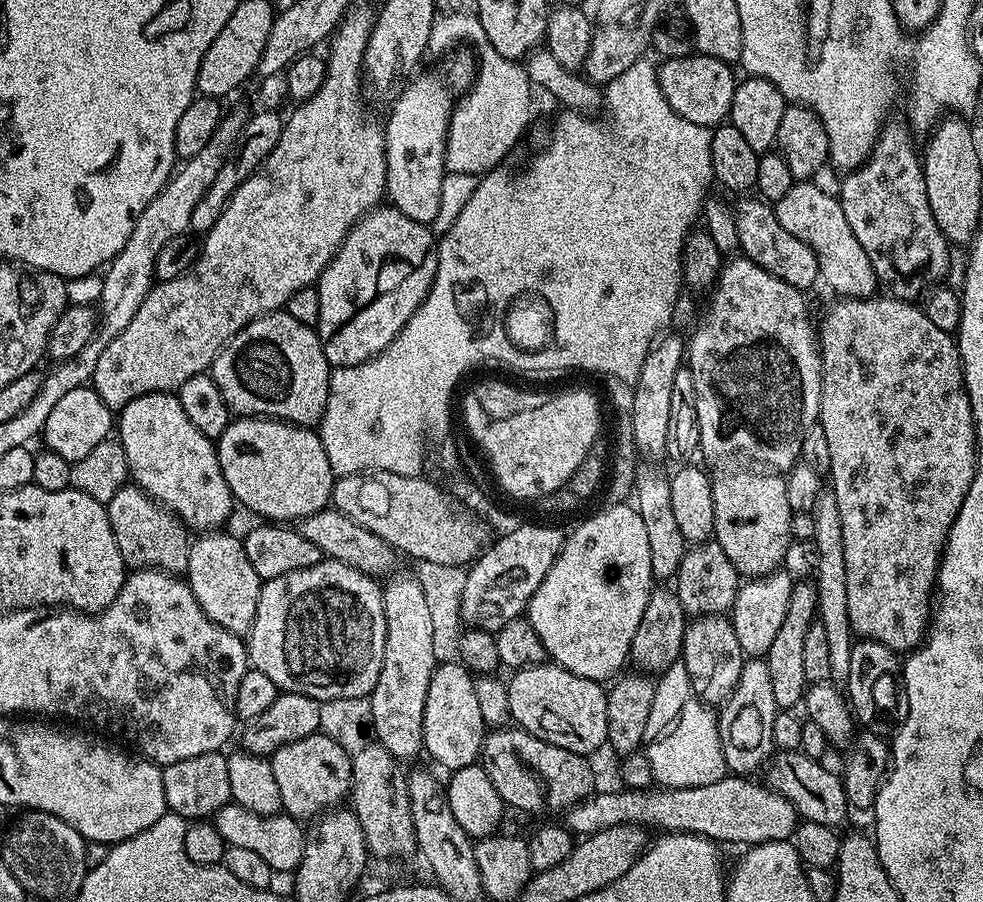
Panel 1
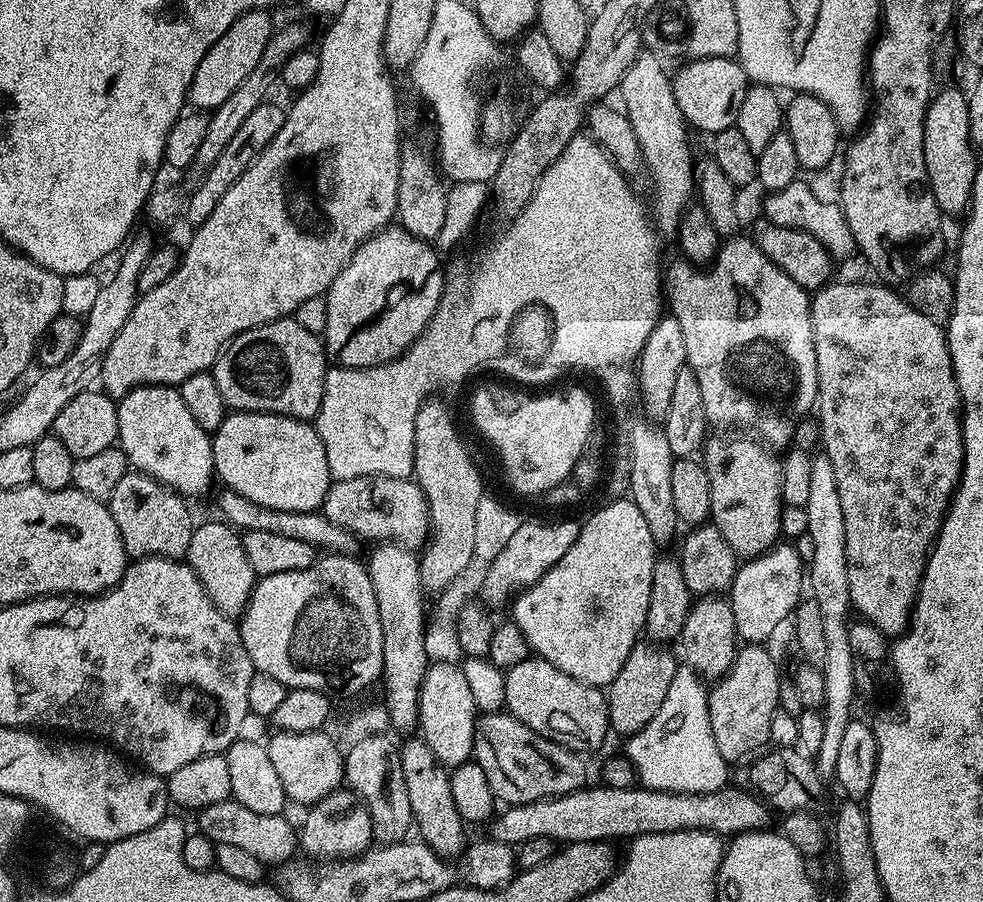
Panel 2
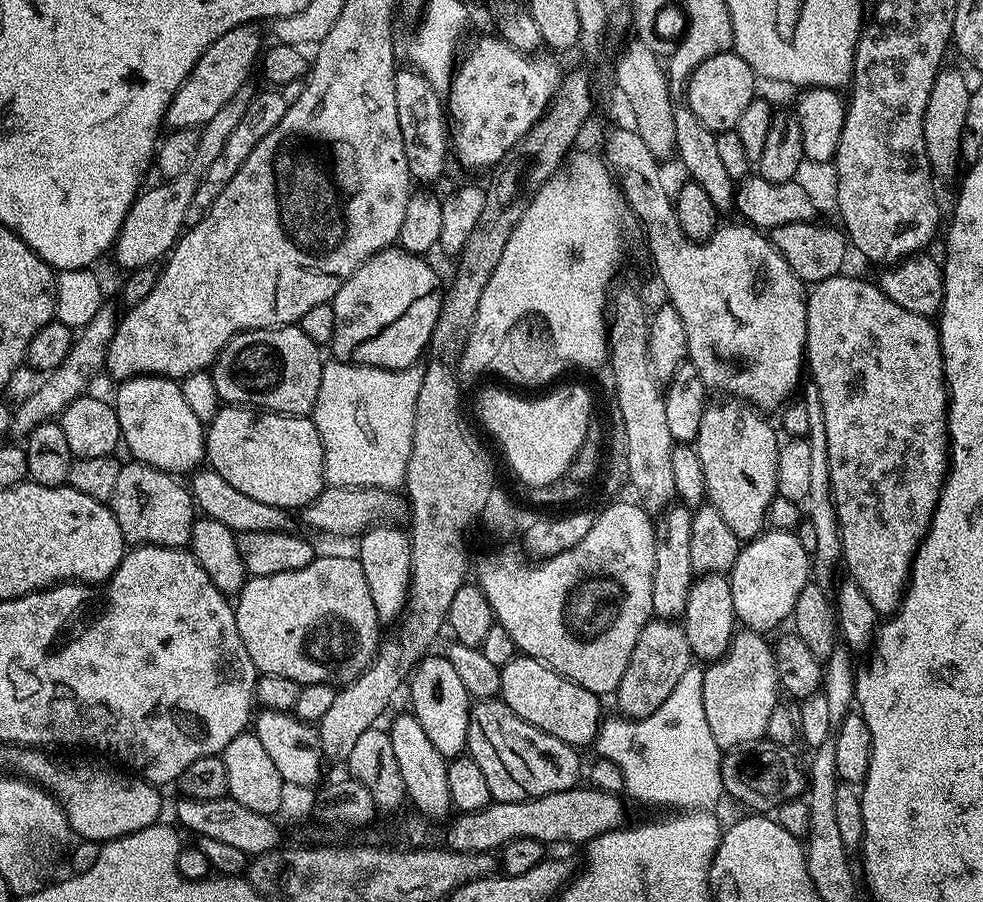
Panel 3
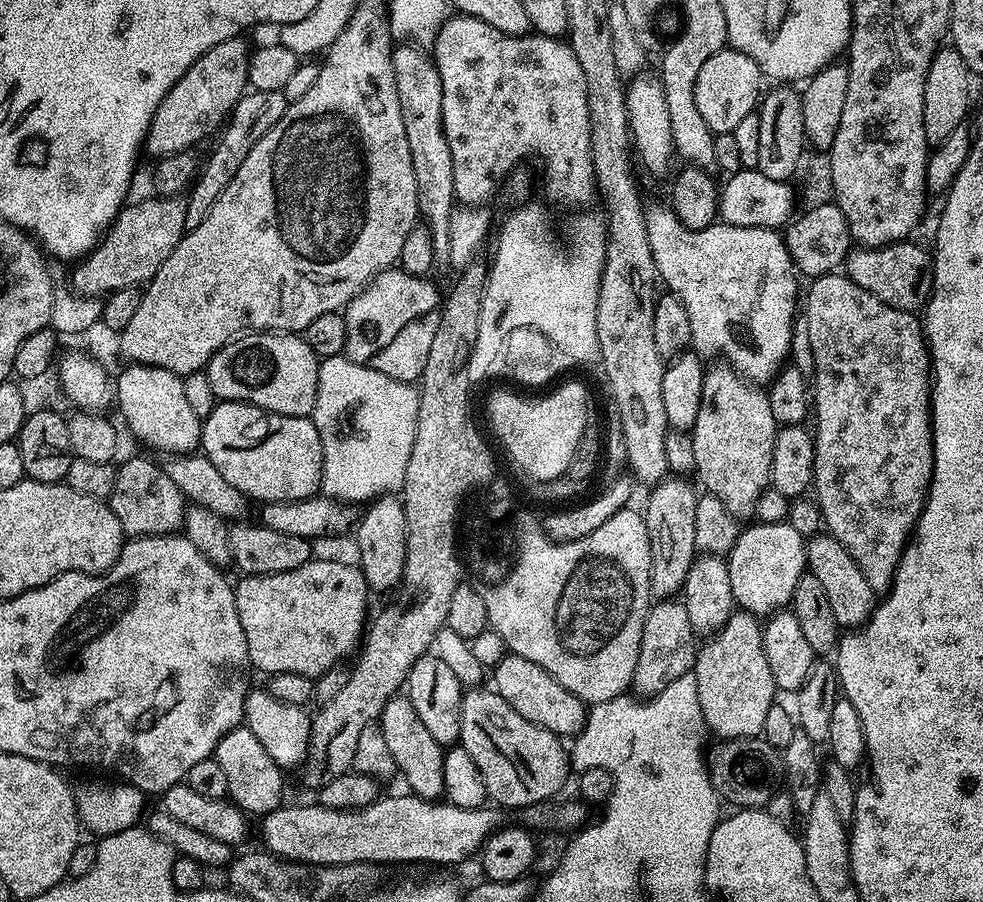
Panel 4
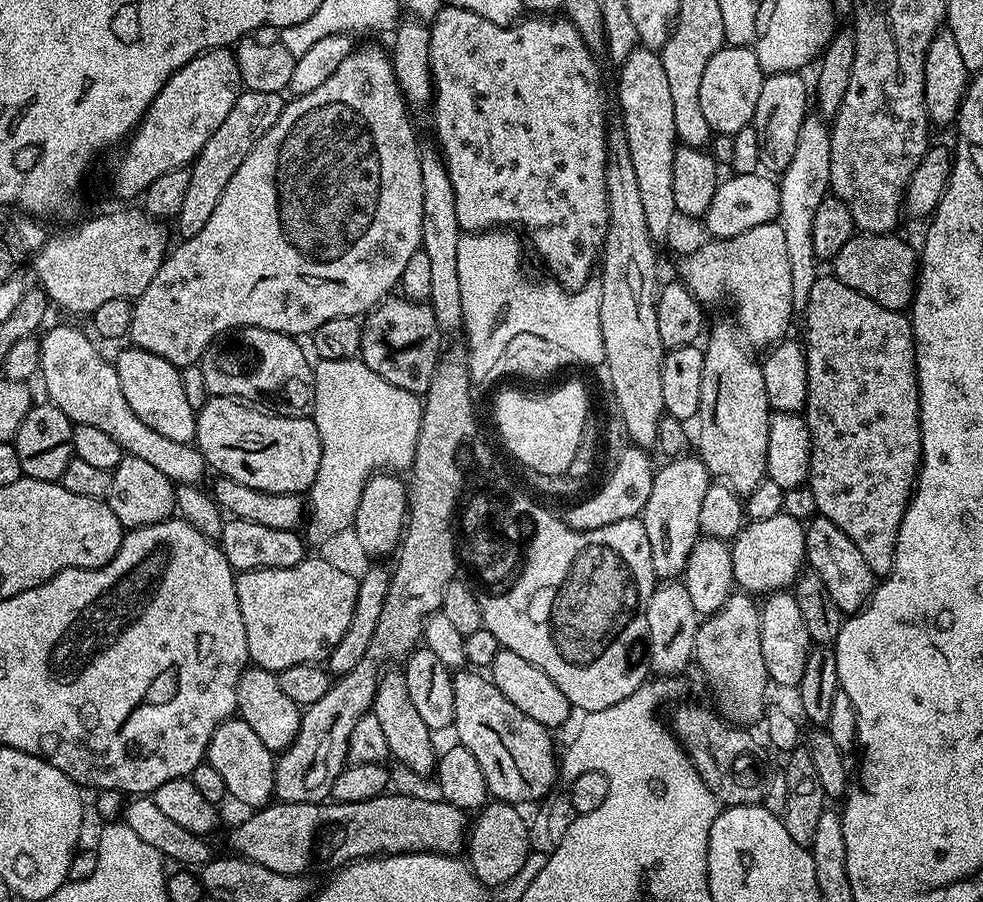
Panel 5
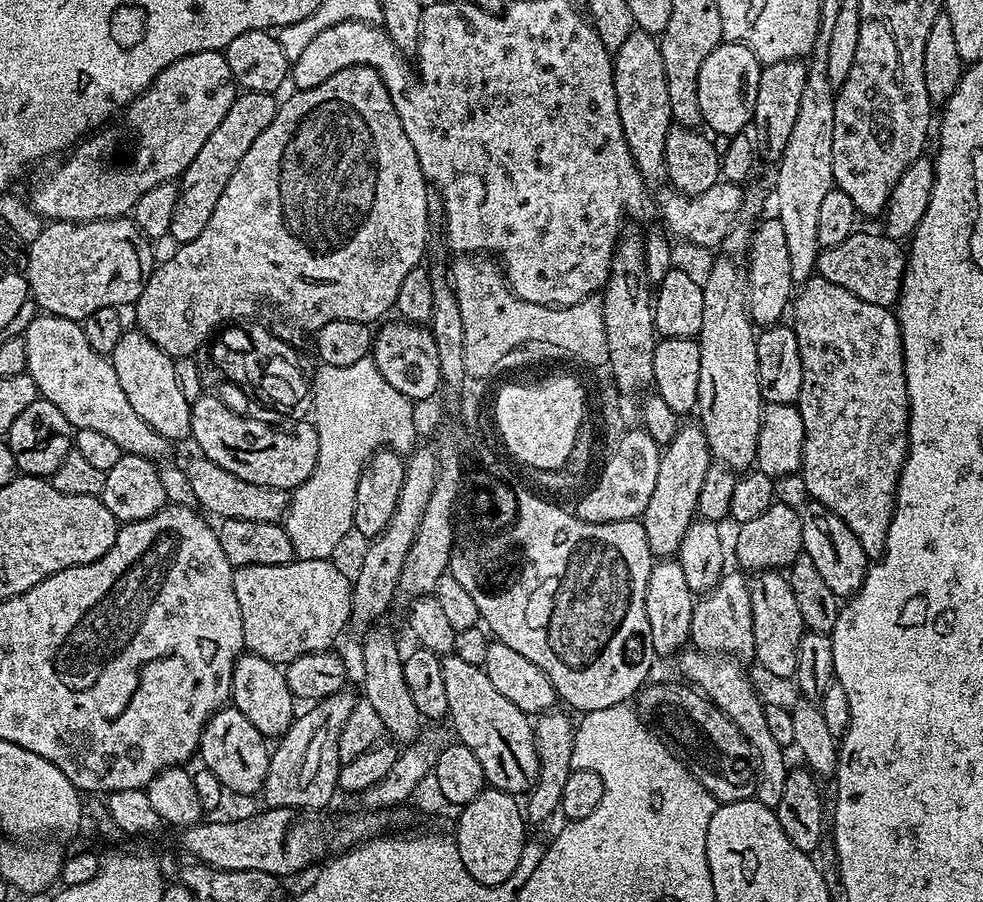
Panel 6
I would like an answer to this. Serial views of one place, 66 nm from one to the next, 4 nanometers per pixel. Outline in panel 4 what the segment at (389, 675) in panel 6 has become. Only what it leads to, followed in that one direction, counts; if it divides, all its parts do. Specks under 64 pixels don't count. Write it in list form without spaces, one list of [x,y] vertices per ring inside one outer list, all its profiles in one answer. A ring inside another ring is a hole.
[[[397,694],[386,702],[378,726],[382,730],[382,738],[386,738],[390,754],[394,757],[397,773],[401,777],[404,775],[404,780],[408,783],[407,791],[424,800],[440,800],[444,794],[442,762],[445,749],[430,735],[430,730],[426,730],[426,725],[422,723],[422,718],[418,718],[407,695]]]

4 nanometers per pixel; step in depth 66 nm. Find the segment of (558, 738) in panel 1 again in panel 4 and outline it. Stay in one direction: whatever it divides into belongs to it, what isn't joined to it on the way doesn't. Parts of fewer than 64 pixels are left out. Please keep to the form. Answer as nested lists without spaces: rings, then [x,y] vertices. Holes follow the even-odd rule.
[[[506,654],[502,662],[496,664],[494,675],[494,691],[506,698],[506,702],[510,702],[510,706],[514,706],[514,710],[518,710],[518,714],[526,718],[526,722],[534,722],[534,726],[542,726],[561,738],[575,737],[584,727],[584,701],[570,694],[570,690],[566,690],[566,686],[562,686],[553,676],[546,674],[542,666],[534,666],[534,662],[526,662],[526,658],[521,656]]]

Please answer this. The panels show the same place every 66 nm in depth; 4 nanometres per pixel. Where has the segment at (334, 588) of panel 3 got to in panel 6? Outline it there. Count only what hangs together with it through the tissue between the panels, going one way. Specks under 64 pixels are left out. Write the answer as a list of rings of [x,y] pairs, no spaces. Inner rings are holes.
[[[294,558],[282,566],[242,566],[233,571],[234,595],[238,598],[238,610],[242,610],[242,634],[247,651],[266,658],[266,662],[286,666],[294,658],[302,658],[302,654],[327,652],[336,639],[341,639],[350,618],[352,580],[349,573],[347,576],[332,563],[331,559]]]

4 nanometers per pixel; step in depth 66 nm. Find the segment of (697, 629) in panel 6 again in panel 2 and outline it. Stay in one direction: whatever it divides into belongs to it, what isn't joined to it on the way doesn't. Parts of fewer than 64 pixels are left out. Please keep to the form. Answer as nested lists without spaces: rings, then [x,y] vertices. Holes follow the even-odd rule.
[[[745,643],[737,651],[730,670],[711,685],[708,694],[714,743],[718,745],[718,754],[732,766],[755,757],[769,743],[770,718],[780,707],[782,679],[775,658],[766,648],[763,643]]]

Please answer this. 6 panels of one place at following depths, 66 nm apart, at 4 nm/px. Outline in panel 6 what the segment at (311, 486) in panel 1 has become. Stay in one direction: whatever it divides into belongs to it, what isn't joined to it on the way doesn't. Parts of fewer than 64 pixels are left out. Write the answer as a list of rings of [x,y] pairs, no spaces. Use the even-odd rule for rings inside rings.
[[[211,394],[200,396],[198,402],[191,406],[191,439],[196,440],[200,447],[199,455],[222,466],[222,470],[230,470],[230,474],[238,474],[238,478],[254,482],[258,486],[289,490],[295,490],[310,478],[310,474],[314,474],[318,451],[315,427],[283,432],[264,420],[255,420],[252,416],[243,416],[242,413],[227,408],[218,397]]]

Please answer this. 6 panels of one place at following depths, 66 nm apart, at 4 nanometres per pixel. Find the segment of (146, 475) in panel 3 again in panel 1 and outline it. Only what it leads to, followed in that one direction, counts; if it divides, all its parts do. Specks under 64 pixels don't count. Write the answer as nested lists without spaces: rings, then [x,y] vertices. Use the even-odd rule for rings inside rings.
[[[135,483],[125,484],[114,498],[106,505],[110,526],[114,530],[114,542],[118,542],[118,554],[122,554],[125,569],[128,570],[155,570],[169,574],[187,573],[190,562],[190,530],[181,522],[180,518],[173,512],[168,511],[162,504],[156,503],[151,496],[136,487]]]

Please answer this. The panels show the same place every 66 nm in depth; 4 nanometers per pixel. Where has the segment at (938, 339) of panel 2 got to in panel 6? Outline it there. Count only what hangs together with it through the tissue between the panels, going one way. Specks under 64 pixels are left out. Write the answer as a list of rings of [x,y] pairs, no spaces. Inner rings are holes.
[[[813,274],[811,278],[795,293],[794,303],[790,308],[790,327],[796,332],[798,350],[802,354],[802,394],[798,407],[802,414],[802,426],[806,426],[804,439],[804,466],[802,475],[806,482],[809,497],[815,503],[829,508],[850,530],[854,530],[854,538],[862,542],[862,550],[870,558],[884,555],[884,547],[888,541],[888,531],[892,515],[896,509],[896,487],[900,481],[900,471],[904,469],[904,459],[908,456],[908,391],[906,390],[906,370],[904,369],[904,343],[900,333],[900,322],[892,308],[876,306],[855,297],[849,290],[828,282],[826,278]]]

